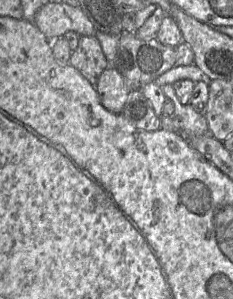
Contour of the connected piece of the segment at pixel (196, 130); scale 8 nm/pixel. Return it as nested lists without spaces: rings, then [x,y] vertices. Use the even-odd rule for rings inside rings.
[[[171,84],[162,86],[162,90],[165,97],[174,104],[173,116],[178,120],[181,129],[178,134],[187,139],[211,133],[204,113],[195,110],[190,103],[181,104]]]

